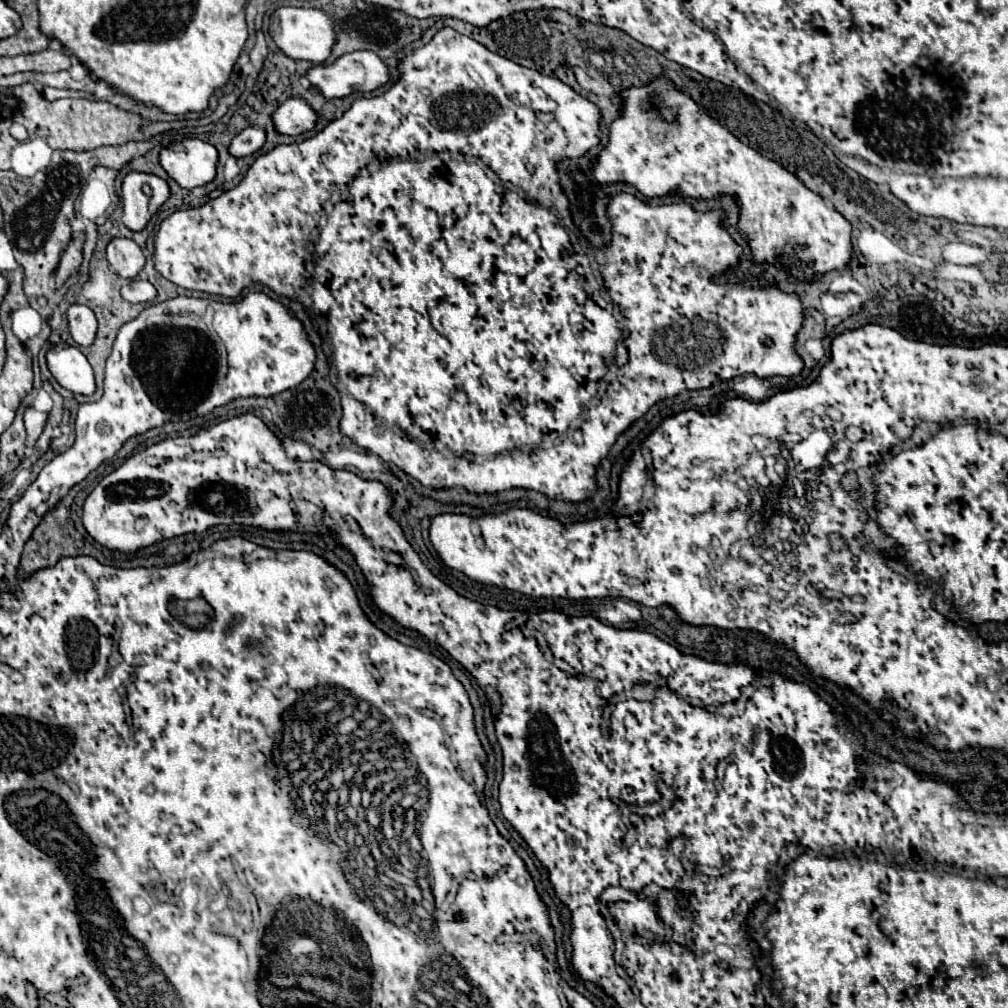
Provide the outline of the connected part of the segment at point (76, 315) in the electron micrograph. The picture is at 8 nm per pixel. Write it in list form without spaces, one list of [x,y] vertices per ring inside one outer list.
[[[81,303],[71,305],[67,309],[67,321],[69,321],[71,337],[75,339],[75,343],[85,347],[85,345],[91,345],[95,341],[97,317],[87,305],[81,305]]]

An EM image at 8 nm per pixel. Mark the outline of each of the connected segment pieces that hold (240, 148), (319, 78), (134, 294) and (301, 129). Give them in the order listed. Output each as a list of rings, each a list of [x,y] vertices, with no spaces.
[[[247,127],[231,141],[229,153],[233,157],[245,157],[245,155],[253,155],[263,145],[265,145],[265,129],[261,129],[261,127]]]
[[[361,49],[361,51],[341,55],[331,65],[313,67],[307,73],[307,77],[319,93],[323,93],[327,99],[333,99],[333,97],[345,97],[345,95],[351,95],[351,93],[357,93],[357,91],[365,93],[365,91],[375,91],[375,89],[383,87],[389,81],[389,67],[377,53]]]
[[[135,279],[135,281],[127,283],[125,287],[121,287],[121,295],[129,303],[147,303],[157,297],[157,289],[149,281]]]
[[[291,97],[279,105],[273,113],[275,129],[283,135],[301,135],[311,131],[319,119],[319,113],[301,97]]]

